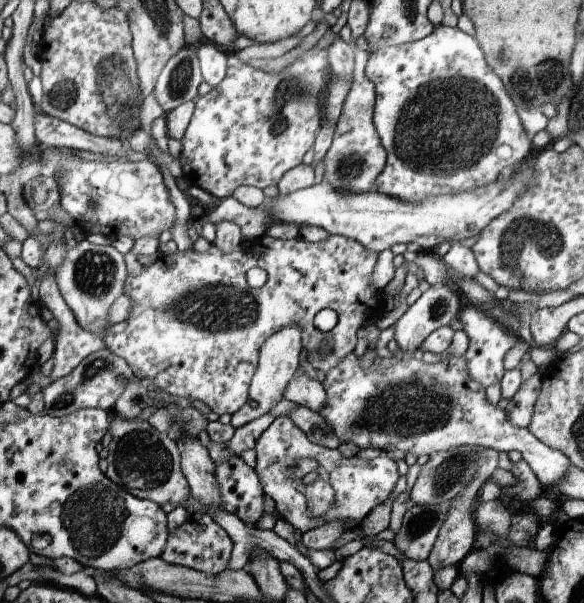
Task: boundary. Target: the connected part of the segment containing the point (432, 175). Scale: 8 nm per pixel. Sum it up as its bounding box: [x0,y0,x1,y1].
[365,23,532,201]

